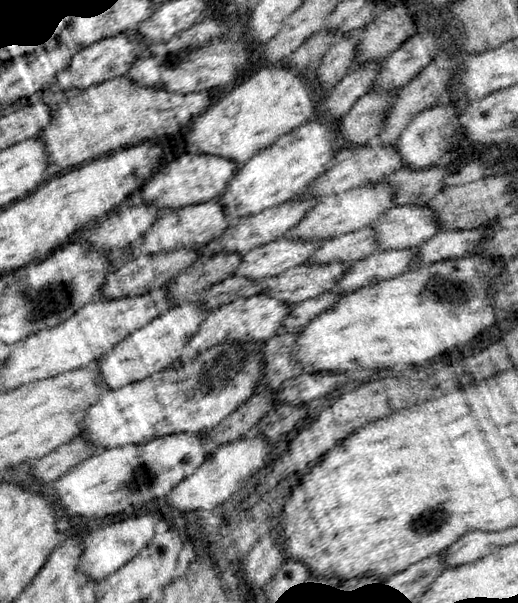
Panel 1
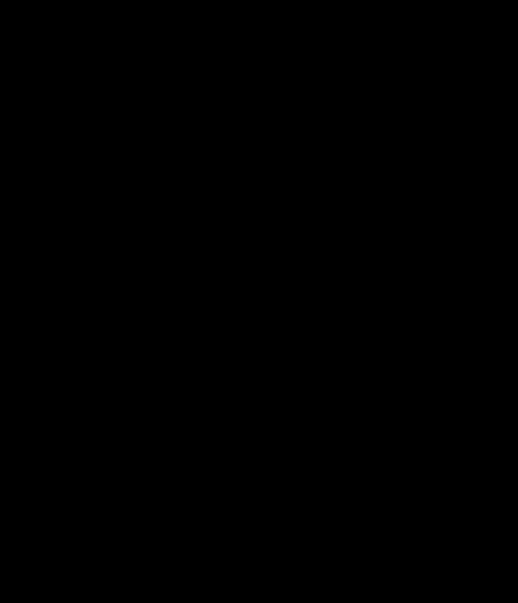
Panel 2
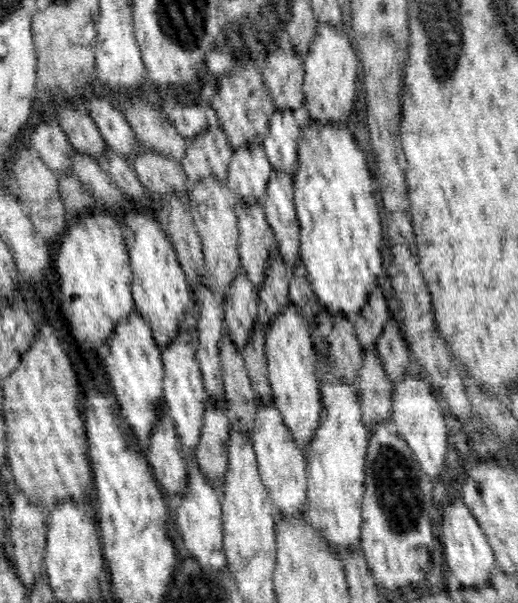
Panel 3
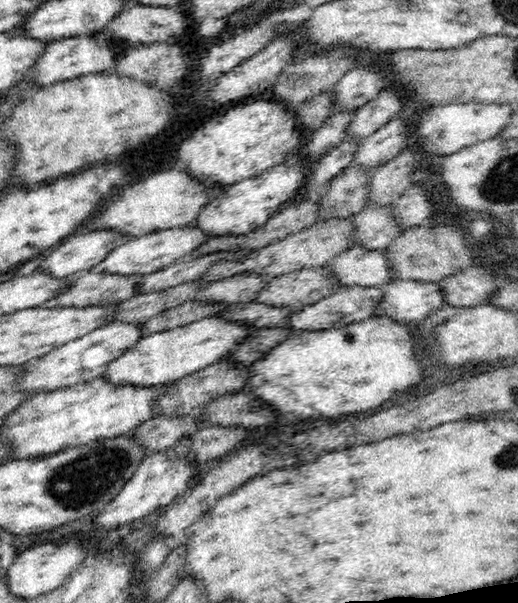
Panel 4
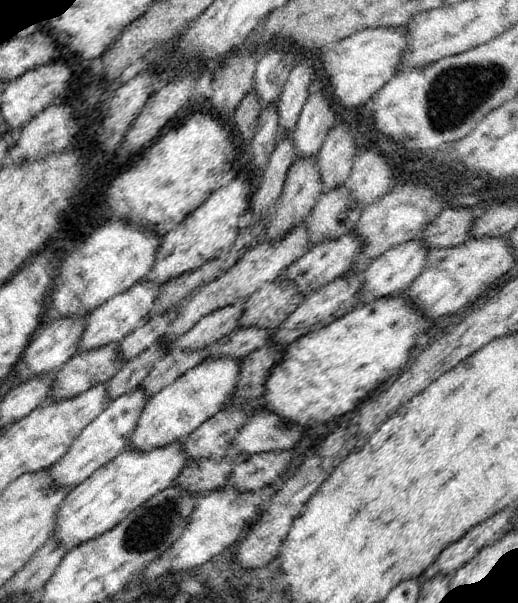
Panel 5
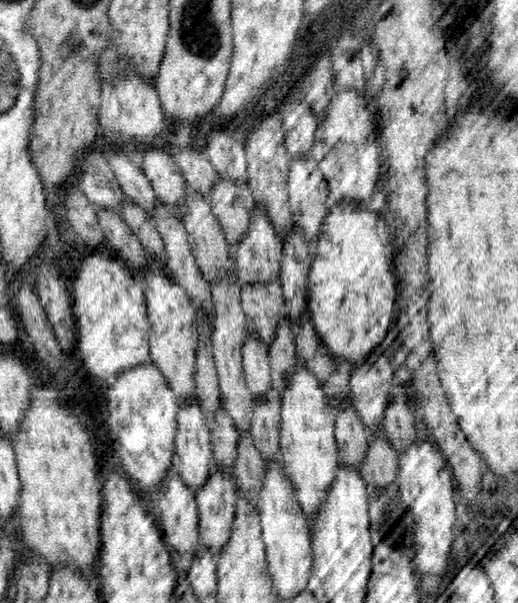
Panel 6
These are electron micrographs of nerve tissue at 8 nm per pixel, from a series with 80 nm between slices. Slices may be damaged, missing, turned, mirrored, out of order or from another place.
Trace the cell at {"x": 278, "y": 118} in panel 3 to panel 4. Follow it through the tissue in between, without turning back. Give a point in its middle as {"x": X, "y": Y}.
{"x": 408, "y": 302}

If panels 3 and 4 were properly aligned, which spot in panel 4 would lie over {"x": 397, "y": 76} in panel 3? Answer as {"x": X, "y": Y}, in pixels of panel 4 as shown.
{"x": 511, "y": 401}

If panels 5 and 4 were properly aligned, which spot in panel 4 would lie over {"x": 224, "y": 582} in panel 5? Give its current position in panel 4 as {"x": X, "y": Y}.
{"x": 121, "y": 558}

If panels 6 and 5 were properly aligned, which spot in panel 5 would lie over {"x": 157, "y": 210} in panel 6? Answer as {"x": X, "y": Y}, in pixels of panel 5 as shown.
{"x": 278, "y": 163}

